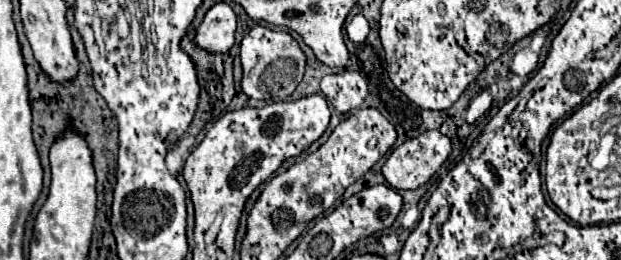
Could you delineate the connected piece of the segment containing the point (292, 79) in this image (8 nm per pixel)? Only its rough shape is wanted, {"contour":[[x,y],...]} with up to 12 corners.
{"contour":[[257,25],[241,41],[243,93],[283,101],[303,79],[289,33]]}

